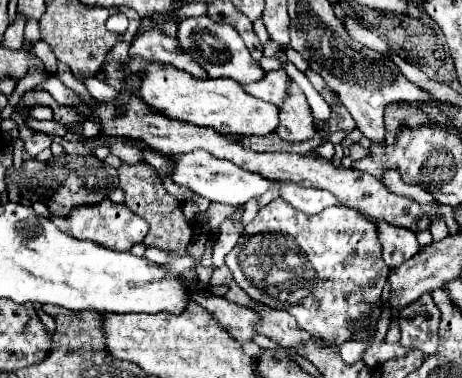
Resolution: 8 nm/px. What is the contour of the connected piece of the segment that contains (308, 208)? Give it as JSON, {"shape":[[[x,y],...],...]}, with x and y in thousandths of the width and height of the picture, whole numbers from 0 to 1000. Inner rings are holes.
{"shape":[[[606,479],[606,521],[641,558],[654,558],[662,569],[684,569],[714,542],[736,542],[736,532],[701,500],[662,500],[641,484],[615,479]]]}

